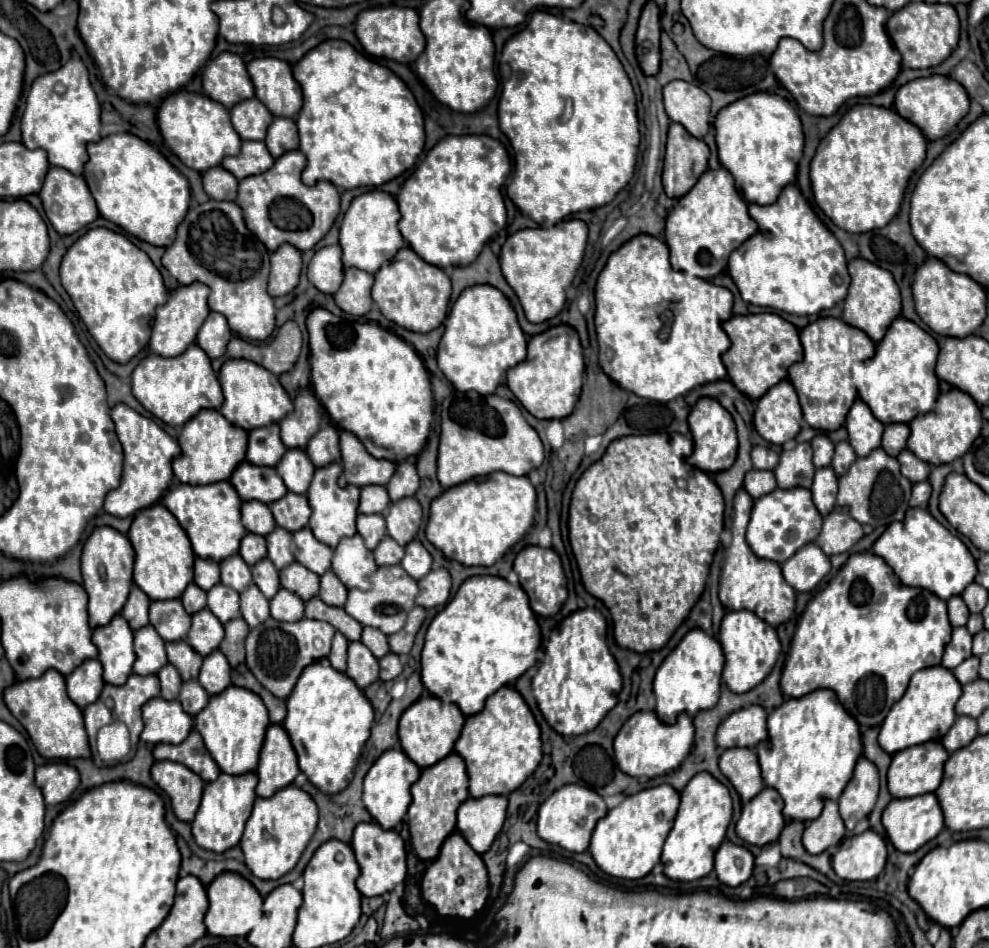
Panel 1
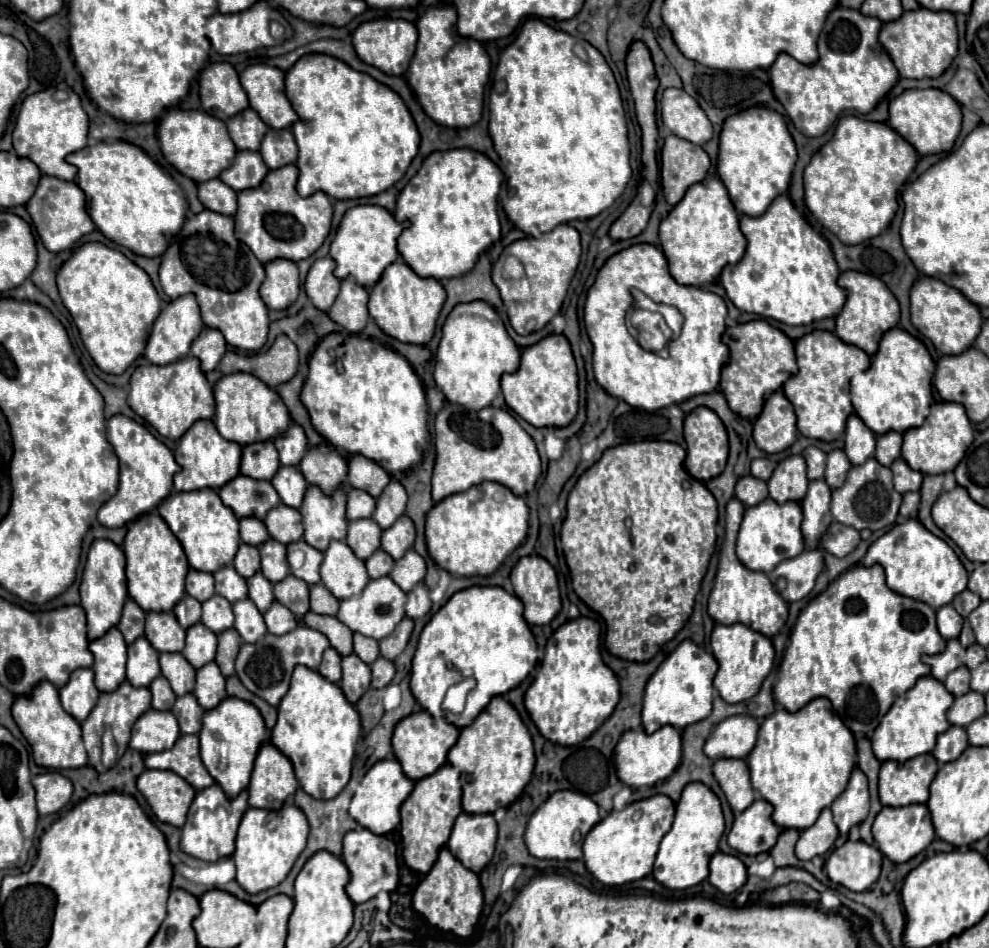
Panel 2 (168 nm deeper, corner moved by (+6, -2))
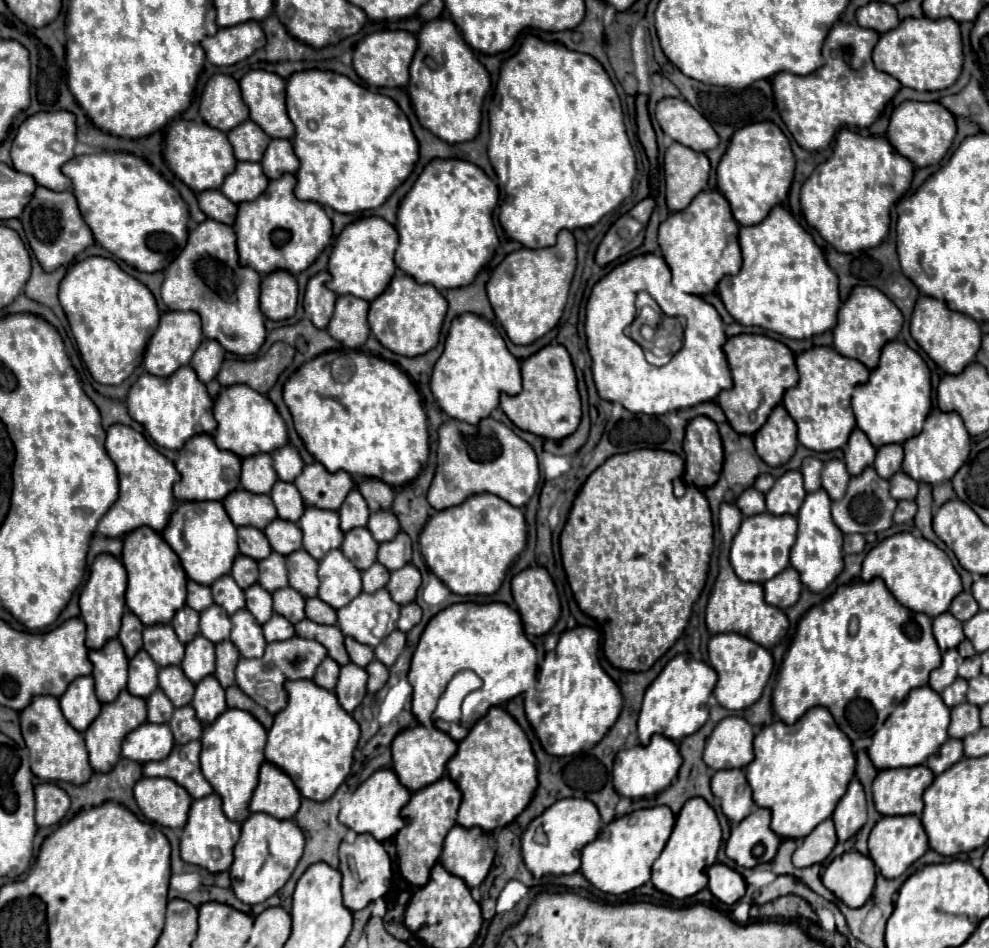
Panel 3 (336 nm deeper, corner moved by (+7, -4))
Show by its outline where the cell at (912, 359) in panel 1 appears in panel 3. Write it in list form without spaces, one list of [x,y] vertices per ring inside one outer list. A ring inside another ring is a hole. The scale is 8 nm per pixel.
[[[888,341],[884,345],[880,363],[870,371],[870,379],[854,389],[852,409],[856,425],[868,435],[874,447],[886,443],[904,443],[908,437],[920,433],[930,411],[930,371],[924,359],[902,341]]]

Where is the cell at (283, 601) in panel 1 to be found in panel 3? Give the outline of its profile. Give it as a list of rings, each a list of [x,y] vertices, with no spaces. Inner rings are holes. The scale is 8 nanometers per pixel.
[[[274,613],[270,617],[270,621],[266,621],[262,625],[262,629],[264,629],[266,641],[270,641],[270,643],[272,641],[284,641],[284,639],[294,635],[294,625],[288,619],[284,619],[282,615],[278,615],[278,613]]]

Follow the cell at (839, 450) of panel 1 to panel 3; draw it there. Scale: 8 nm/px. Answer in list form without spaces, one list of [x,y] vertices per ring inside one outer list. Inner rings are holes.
[[[830,459],[826,465],[824,465],[824,471],[822,471],[822,487],[824,491],[830,495],[830,499],[840,499],[844,495],[844,489],[850,481],[850,473],[844,465],[844,461],[840,459]]]

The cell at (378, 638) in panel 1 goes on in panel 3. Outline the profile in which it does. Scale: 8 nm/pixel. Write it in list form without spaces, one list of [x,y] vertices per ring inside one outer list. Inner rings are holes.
[[[346,637],[346,651],[350,655],[350,661],[360,665],[360,667],[366,667],[372,659],[374,659],[374,651],[372,647],[364,645],[364,643],[358,643],[354,637]]]

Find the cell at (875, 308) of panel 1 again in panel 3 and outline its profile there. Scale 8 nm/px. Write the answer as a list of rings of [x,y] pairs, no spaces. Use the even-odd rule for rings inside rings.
[[[856,285],[852,287],[850,297],[842,303],[838,313],[838,323],[834,327],[834,349],[844,355],[858,359],[868,369],[874,369],[880,359],[880,351],[886,341],[896,339],[902,329],[902,313],[900,309],[876,287]]]

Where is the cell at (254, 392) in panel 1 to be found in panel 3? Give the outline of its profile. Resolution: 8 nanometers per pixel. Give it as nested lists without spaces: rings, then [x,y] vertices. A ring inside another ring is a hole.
[[[228,385],[214,401],[214,419],[218,423],[214,441],[220,449],[234,451],[238,457],[250,457],[252,453],[272,453],[280,445],[288,443],[286,423],[276,405],[262,393],[248,385]]]

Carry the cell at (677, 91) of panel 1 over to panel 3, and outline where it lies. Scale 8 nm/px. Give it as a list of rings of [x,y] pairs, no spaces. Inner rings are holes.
[[[662,99],[656,105],[656,119],[666,135],[694,151],[706,153],[718,147],[718,135],[708,123],[708,119],[704,119],[702,113],[698,113],[684,99]]]

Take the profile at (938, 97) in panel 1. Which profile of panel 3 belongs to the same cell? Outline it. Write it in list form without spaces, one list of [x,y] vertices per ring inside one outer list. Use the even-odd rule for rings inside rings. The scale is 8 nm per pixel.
[[[904,101],[892,111],[886,137],[888,137],[888,141],[892,141],[894,149],[898,153],[904,153],[904,157],[908,157],[916,167],[934,165],[944,159],[944,155],[948,153],[948,149],[956,137],[956,119],[938,101],[928,101],[928,103]]]

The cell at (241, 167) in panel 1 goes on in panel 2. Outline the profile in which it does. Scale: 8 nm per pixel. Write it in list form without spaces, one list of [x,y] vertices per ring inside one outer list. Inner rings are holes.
[[[239,151],[233,165],[221,173],[221,181],[233,191],[243,191],[249,187],[259,187],[263,177],[269,173],[259,153]]]

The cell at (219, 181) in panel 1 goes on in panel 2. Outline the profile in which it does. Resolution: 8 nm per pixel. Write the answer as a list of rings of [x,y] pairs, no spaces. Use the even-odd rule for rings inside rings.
[[[211,179],[199,185],[199,201],[209,211],[221,215],[233,215],[237,211],[237,193],[227,187],[221,179]]]

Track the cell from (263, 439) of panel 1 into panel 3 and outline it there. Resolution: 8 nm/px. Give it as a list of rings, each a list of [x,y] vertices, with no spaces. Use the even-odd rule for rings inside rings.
[[[256,453],[242,459],[242,477],[240,485],[252,493],[270,493],[276,483],[276,471],[272,469],[270,453]]]

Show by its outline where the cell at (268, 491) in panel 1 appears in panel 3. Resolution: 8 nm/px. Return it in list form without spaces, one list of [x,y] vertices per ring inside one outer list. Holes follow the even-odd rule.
[[[242,487],[228,493],[228,497],[224,497],[222,505],[228,511],[230,519],[234,521],[234,525],[238,525],[238,527],[250,525],[256,529],[264,529],[268,525],[268,521],[272,521],[278,515],[276,507],[272,505],[270,495],[248,493]]]

